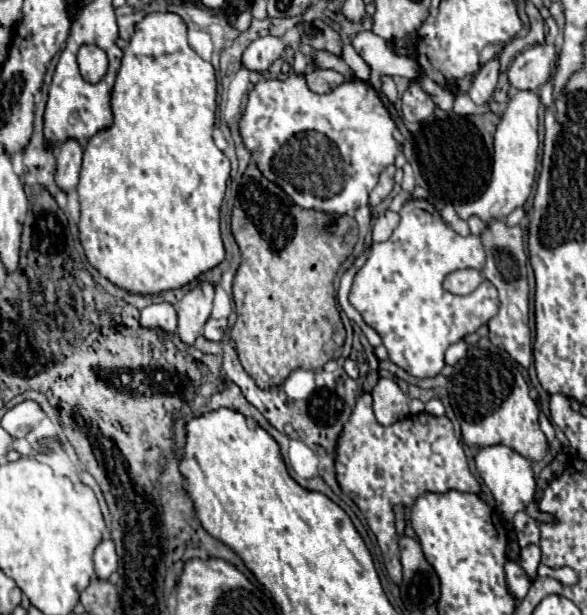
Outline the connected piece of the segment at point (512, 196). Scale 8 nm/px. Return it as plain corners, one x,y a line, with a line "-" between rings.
516,91
514,97
508,101
502,121
494,133
494,161
490,183
480,199
472,201
470,205
456,207
456,213
462,219
468,219
472,215
480,217
484,223
490,223
492,219
504,219
510,211
522,207
530,197
538,155
538,105
540,99
534,91

